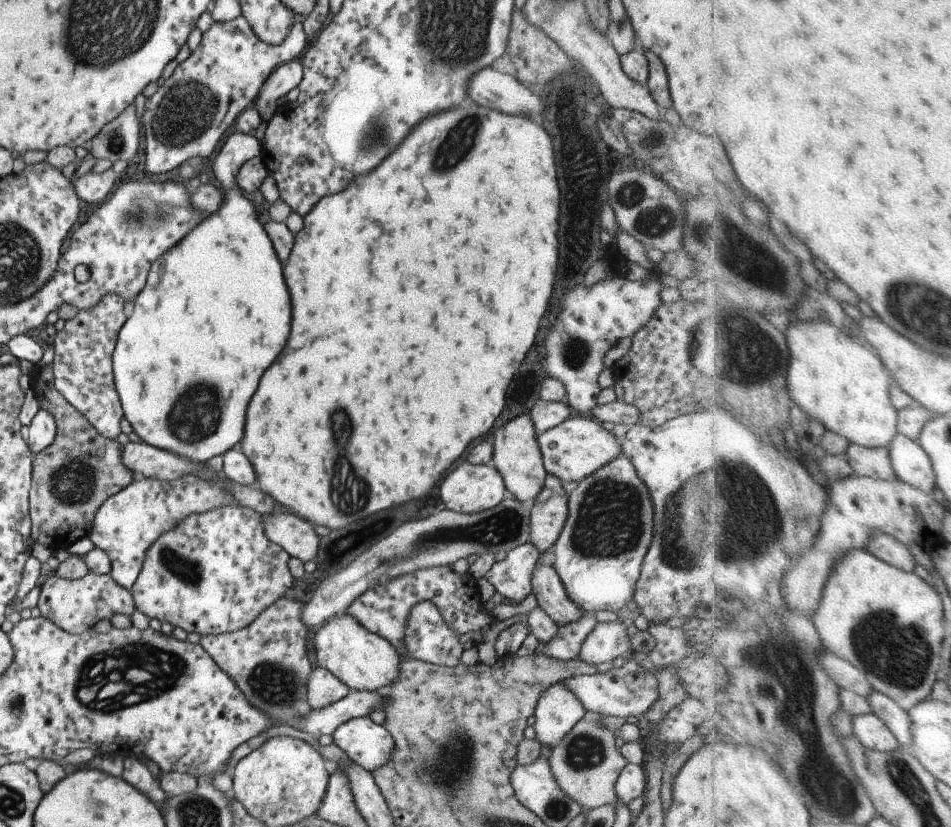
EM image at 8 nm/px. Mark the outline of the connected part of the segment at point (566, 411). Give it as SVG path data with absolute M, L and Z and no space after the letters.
M536 400L533 408L527 410L535 435L545 432L549 428L559 425L572 415L572 411L564 401Z

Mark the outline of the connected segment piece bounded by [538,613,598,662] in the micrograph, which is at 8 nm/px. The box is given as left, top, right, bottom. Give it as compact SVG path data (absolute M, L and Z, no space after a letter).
M585 613L581 616L581 620L558 626L557 634L545 646L540 645L538 650L543 656L549 656L555 660L565 660L565 662L576 660L581 642L593 630L597 622L592 613Z

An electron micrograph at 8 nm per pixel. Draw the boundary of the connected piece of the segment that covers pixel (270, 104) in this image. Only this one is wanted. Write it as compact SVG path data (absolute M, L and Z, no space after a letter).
M290 58L285 61L265 80L252 106L256 108L263 121L269 122L277 110L275 101L289 90L296 88L302 80L302 67L299 60Z

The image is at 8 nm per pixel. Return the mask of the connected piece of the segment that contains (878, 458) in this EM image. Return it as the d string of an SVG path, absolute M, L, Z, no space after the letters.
M851 443L845 455L850 466L858 474L876 476L880 479L896 478L890 450L887 447L865 447Z

